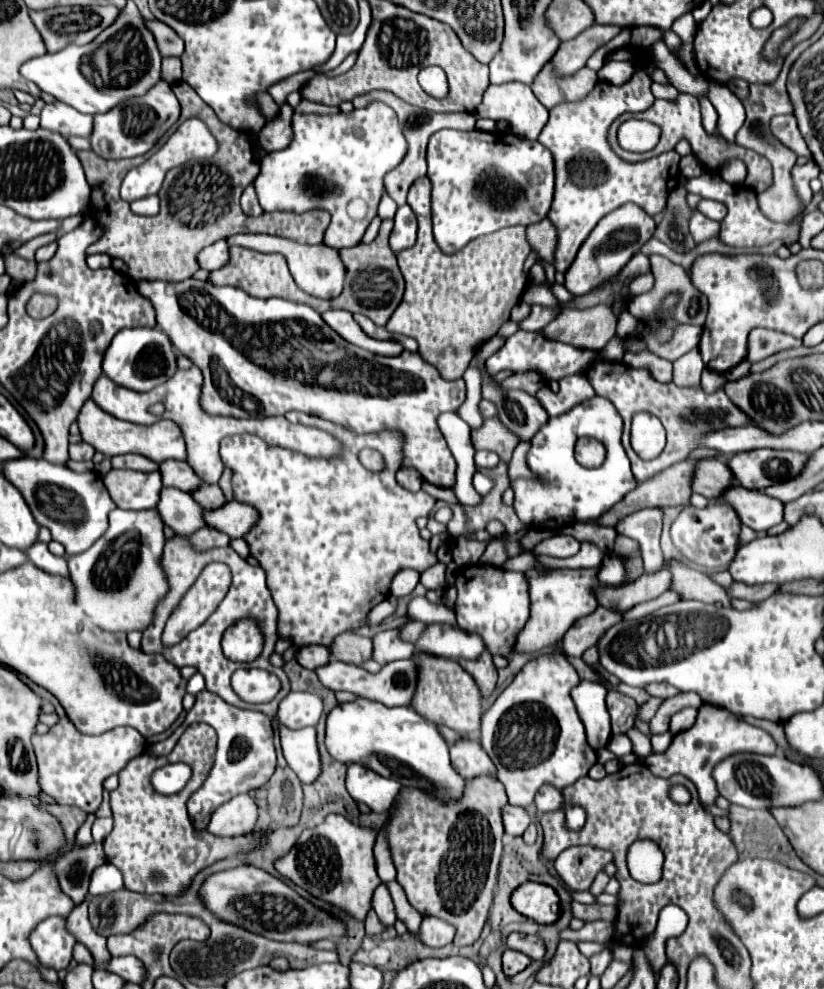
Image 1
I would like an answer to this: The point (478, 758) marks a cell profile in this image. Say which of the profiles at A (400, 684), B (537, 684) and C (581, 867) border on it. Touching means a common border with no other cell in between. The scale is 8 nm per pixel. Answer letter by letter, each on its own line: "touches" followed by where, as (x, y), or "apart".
A: apart
B: touches (488, 756)
C: apart

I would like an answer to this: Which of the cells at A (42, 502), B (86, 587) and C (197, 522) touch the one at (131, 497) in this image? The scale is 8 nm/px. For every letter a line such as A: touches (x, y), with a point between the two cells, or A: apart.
A: touches (108, 491)
B: touches (134, 510)
C: touches (159, 498)

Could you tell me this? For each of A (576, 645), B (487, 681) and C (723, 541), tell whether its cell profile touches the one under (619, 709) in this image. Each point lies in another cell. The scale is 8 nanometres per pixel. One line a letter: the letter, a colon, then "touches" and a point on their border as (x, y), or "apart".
A: apart
B: apart
C: apart

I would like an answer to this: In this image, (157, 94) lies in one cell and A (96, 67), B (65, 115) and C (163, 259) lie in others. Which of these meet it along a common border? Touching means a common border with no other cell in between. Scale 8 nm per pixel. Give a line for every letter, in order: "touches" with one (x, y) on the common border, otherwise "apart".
A: touches (128, 99)
B: touches (92, 127)
C: touches (128, 157)

